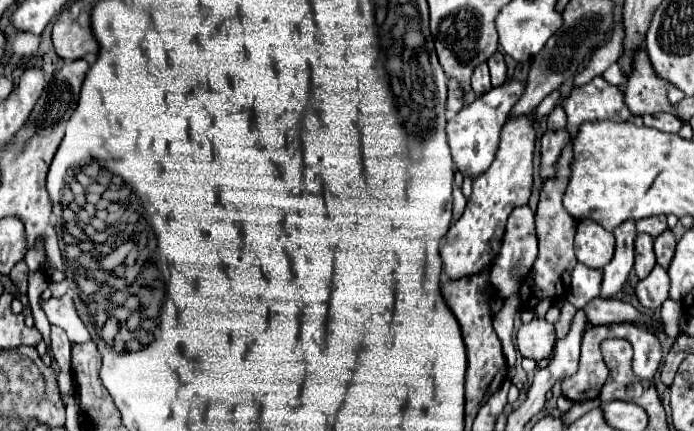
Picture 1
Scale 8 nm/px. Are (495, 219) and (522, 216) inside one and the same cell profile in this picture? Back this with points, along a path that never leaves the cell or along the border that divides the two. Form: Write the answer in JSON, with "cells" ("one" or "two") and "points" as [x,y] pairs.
{"cells":"two","points":[[490,268],[501,250],[506,224],[511,211],[527,204]]}

